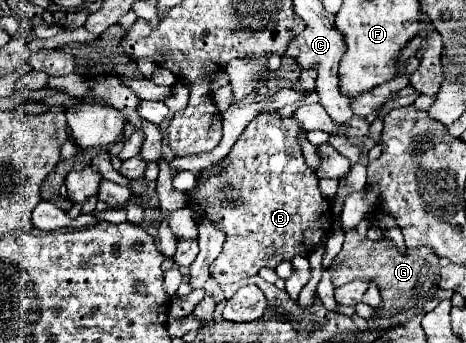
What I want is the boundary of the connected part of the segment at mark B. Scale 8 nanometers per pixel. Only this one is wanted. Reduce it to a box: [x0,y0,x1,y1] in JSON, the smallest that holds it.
[187,110,333,284]

